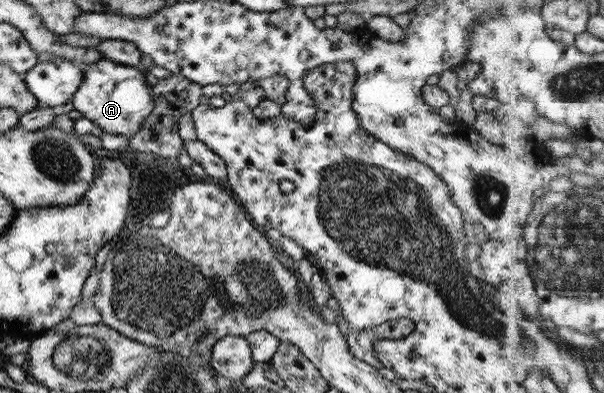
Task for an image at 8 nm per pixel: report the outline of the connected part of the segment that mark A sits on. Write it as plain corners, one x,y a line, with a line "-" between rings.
105,58
87,63
81,83
70,99
73,110
93,122
101,131
129,139
139,131
141,122
150,115
154,106
151,86
145,82
144,76
145,73
138,67
113,63

